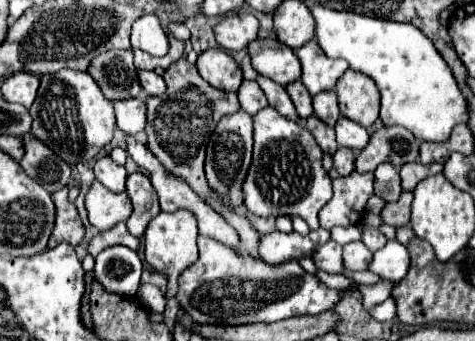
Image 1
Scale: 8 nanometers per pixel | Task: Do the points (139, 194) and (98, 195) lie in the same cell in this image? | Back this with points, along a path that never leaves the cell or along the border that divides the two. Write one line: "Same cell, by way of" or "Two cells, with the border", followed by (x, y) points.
Two cells, with the border (125, 192), (129, 196), (129, 199), (131, 199), (131, 203), (133, 206), (133, 212), (131, 213), (131, 216), (127, 219), (126, 222)

